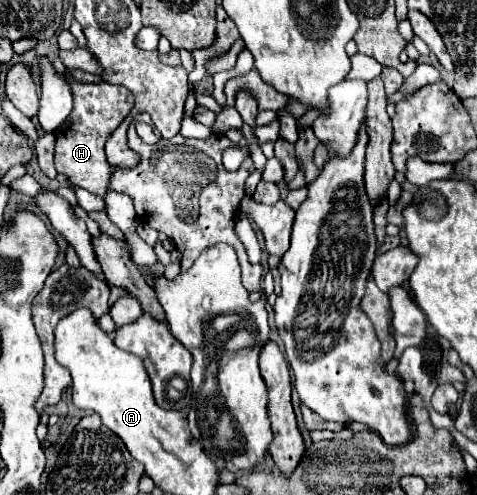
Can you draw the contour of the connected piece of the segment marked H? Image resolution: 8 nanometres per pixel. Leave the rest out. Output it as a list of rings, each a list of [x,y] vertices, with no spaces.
[[[67,76],[67,80],[75,95],[75,107],[69,119],[63,123],[63,127],[55,131],[55,137],[57,137],[55,169],[57,173],[67,175],[67,179],[73,185],[83,187],[89,193],[103,199],[107,195],[107,189],[109,189],[107,185],[111,179],[111,169],[107,165],[103,145],[109,139],[109,135],[115,131],[115,127],[119,127],[123,119],[131,113],[131,107],[135,105],[135,101],[131,91],[127,91],[125,87],[119,87],[117,91],[115,85],[109,85],[105,81],[100,82],[99,85],[81,85],[81,82],[71,76]]]

